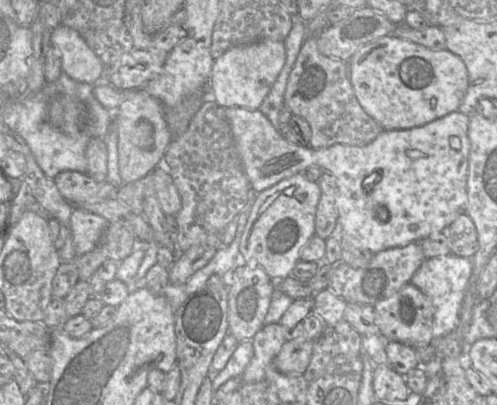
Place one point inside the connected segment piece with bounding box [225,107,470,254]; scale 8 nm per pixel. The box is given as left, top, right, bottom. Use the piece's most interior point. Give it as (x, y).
(404, 185)

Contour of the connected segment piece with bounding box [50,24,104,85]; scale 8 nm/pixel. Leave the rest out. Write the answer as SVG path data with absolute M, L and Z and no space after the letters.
M60 24L51 31L51 45L60 53L62 70L77 82L95 85L104 78L104 64L74 29Z

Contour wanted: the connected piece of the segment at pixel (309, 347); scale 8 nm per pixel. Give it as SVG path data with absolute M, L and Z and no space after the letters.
M314 340L286 341L274 359L274 367L285 375L303 375L313 350Z

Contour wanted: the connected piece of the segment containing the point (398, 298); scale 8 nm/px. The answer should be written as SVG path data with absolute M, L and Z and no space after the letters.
M411 283L405 284L392 296L373 305L375 324L386 341L395 341L419 348L430 344L433 336L433 306L423 292Z

